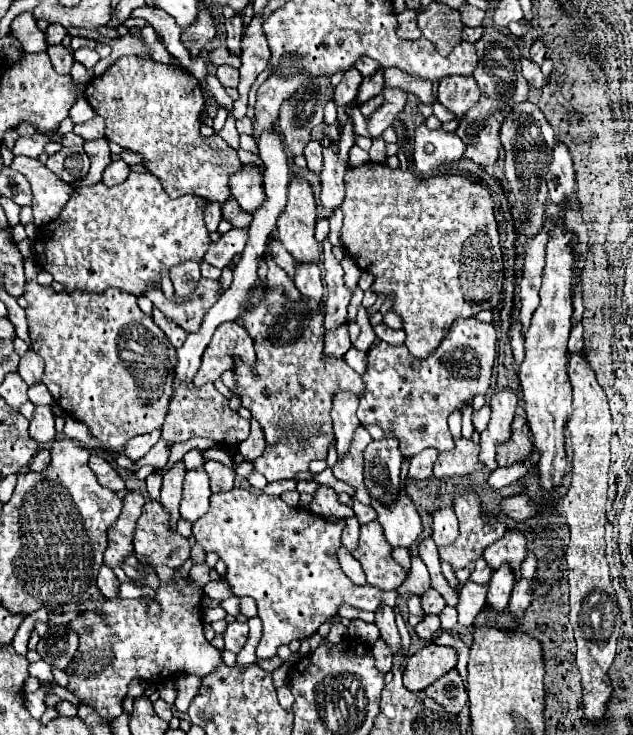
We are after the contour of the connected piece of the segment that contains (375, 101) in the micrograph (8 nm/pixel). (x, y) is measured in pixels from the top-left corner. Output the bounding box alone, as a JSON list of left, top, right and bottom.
[360,95,382,119]

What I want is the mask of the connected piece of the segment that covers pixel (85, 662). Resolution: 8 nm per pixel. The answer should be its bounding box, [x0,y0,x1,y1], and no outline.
[68,579,222,719]

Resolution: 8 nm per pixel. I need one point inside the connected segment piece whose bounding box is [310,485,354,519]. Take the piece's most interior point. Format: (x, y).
(325, 504)

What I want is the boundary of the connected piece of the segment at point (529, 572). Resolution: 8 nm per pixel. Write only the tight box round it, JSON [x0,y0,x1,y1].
[520,551,538,577]

